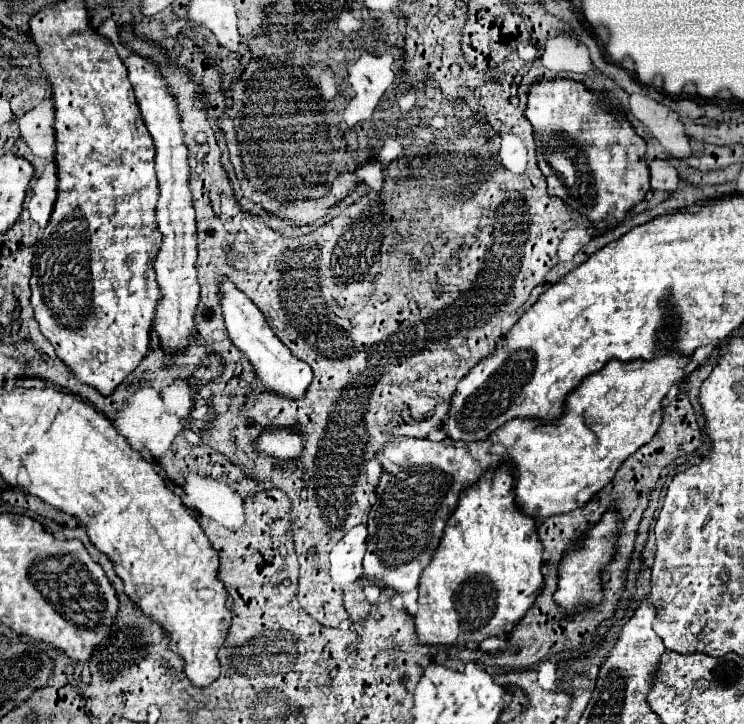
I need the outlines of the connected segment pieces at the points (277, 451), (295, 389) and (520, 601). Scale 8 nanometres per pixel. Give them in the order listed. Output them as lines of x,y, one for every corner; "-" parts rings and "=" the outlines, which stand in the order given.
266,427
256,437
254,449
278,459
296,459
304,451
304,433
288,427
=
220,277
218,281
218,299
220,299
220,307
222,307
222,315
224,315
230,341
250,361
258,381
270,393
276,393
288,399
300,399
306,393
314,377
310,365
296,359
296,355
290,353
290,349
276,337
276,333
272,333
270,325
266,323
260,309
252,303
252,299
248,299
246,293
242,293
228,277
=
500,465
498,469
490,469
484,473
484,477
474,483
470,489
466,489
462,495
460,495
460,501
458,501
458,507
454,511
454,515
448,519
446,523
446,529
444,529
444,535
442,535
442,541
436,549
436,555
432,557
432,563
424,569
422,577
420,577
420,585
418,585
418,605
420,609
416,611
414,615
414,625
416,625
416,637
418,637
418,643
420,645
456,645
456,647
466,647
466,649
476,649
484,639
488,637
502,637
506,635
506,627
508,625
514,625
518,623
526,613
528,609
534,605
536,597
540,595
542,587
544,587
544,577
542,577
542,545
538,541
538,533
536,533
536,523
532,517
524,515
522,511
518,511
516,503
514,503
514,477
512,477
512,469
510,465

